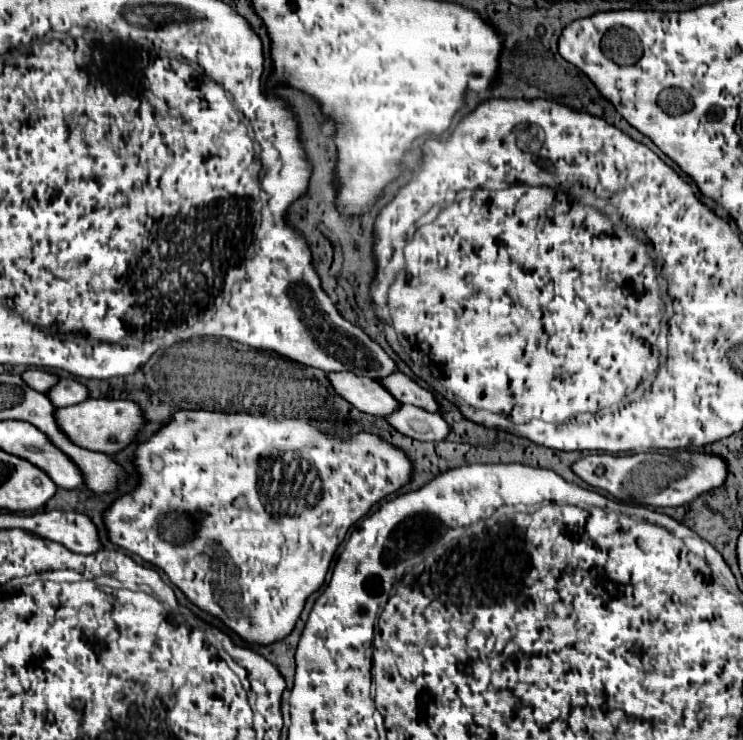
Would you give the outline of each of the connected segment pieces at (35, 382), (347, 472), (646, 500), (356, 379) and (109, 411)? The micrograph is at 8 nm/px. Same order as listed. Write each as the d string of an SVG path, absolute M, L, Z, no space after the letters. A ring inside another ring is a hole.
M28 369L20 377L30 389L40 391L40 393L44 393L44 389L50 389L50 385L54 385L54 381L58 381L58 377L44 373L44 371L38 371L38 369Z
M182 411L174 413L172 419L158 429L150 439L146 441L138 441L136 449L134 449L134 459L132 459L136 473L138 473L138 485L136 489L142 489L142 495L136 493L136 489L122 493L104 513L102 513L102 521L108 533L108 539L130 551L136 553L138 557L142 557L144 561L156 565L158 569L162 569L170 581L202 611L206 611L208 615L220 619L230 631L234 631L240 639L244 639L246 643L252 645L272 645L276 641L282 641L284 637L288 637L304 609L304 603L308 599L308 595L312 595L326 579L328 573L328 561L332 561L336 547L344 541L346 531L352 523L356 523L360 517L364 517L368 513L368 509L380 501L382 497L398 491L400 487L404 487L406 483L410 483L412 475L414 475L414 461L396 445L380 439L378 435L370 435L370 433L358 433L354 437L342 439L330 433L322 433L318 431L314 425L310 423L294 423L294 421L270 421L266 417L252 417L252 415L244 415L244 413L216 413L216 411ZM170 511L204 511L208 513L208 519L202 521L202 529L196 533L194 539L186 541L184 545L176 545L176 543L168 543L164 539L158 537L158 523L166 517L166 513Z
M674 451L674 453L634 453L634 455L586 455L572 465L572 471L590 487L602 489L614 499L630 505L680 507L698 495L720 487L726 479L726 461L716 455Z
M350 371L326 373L326 379L342 399L346 399L350 405L354 405L364 413L384 417L386 413L392 413L400 405L374 379L360 377Z
M88 399L70 407L56 409L54 419L58 429L66 433L74 445L108 455L114 455L122 447L126 447L134 439L136 431L144 425L142 409L138 405L134 405L132 401L106 401L106 399Z

